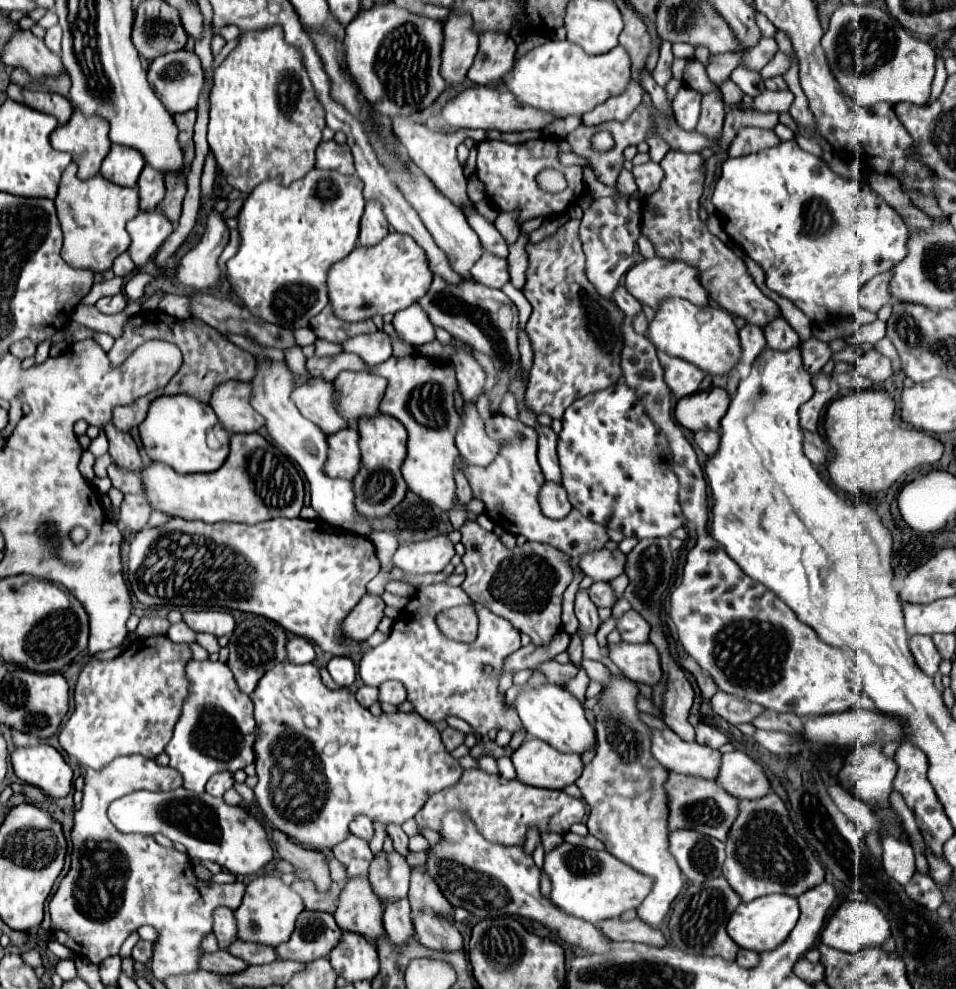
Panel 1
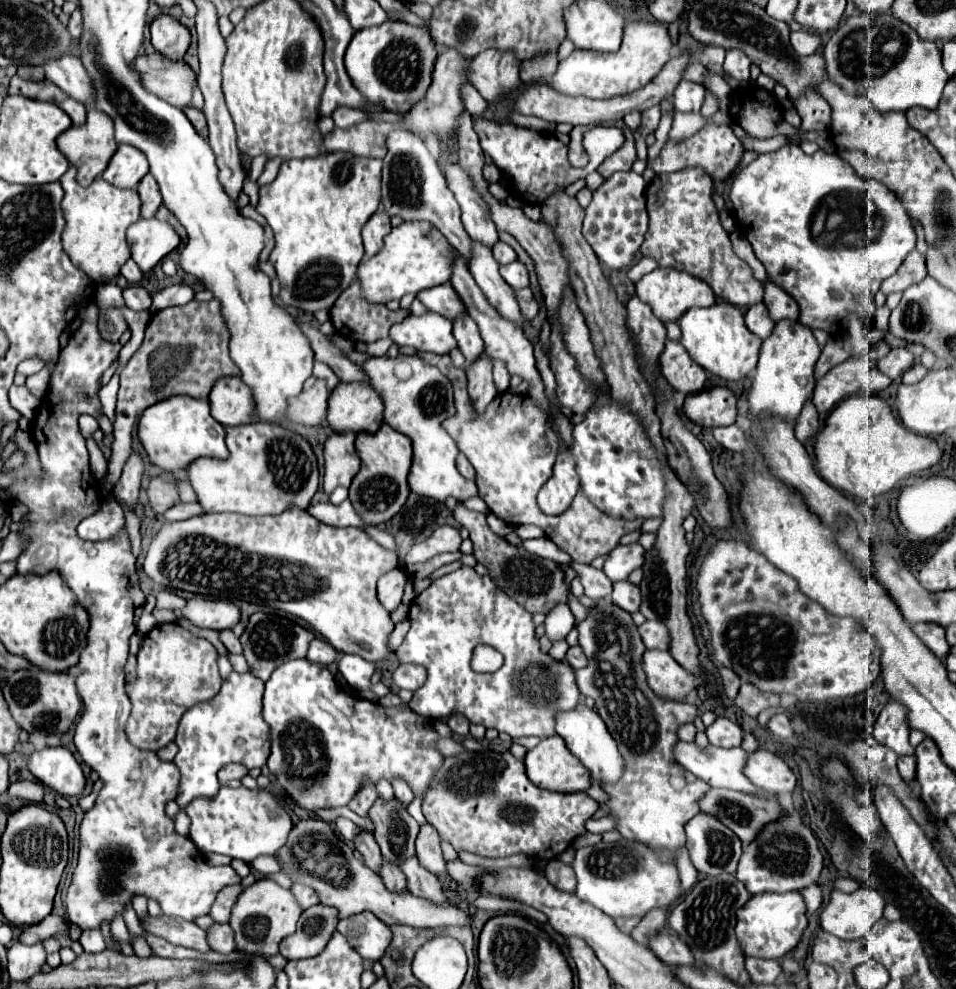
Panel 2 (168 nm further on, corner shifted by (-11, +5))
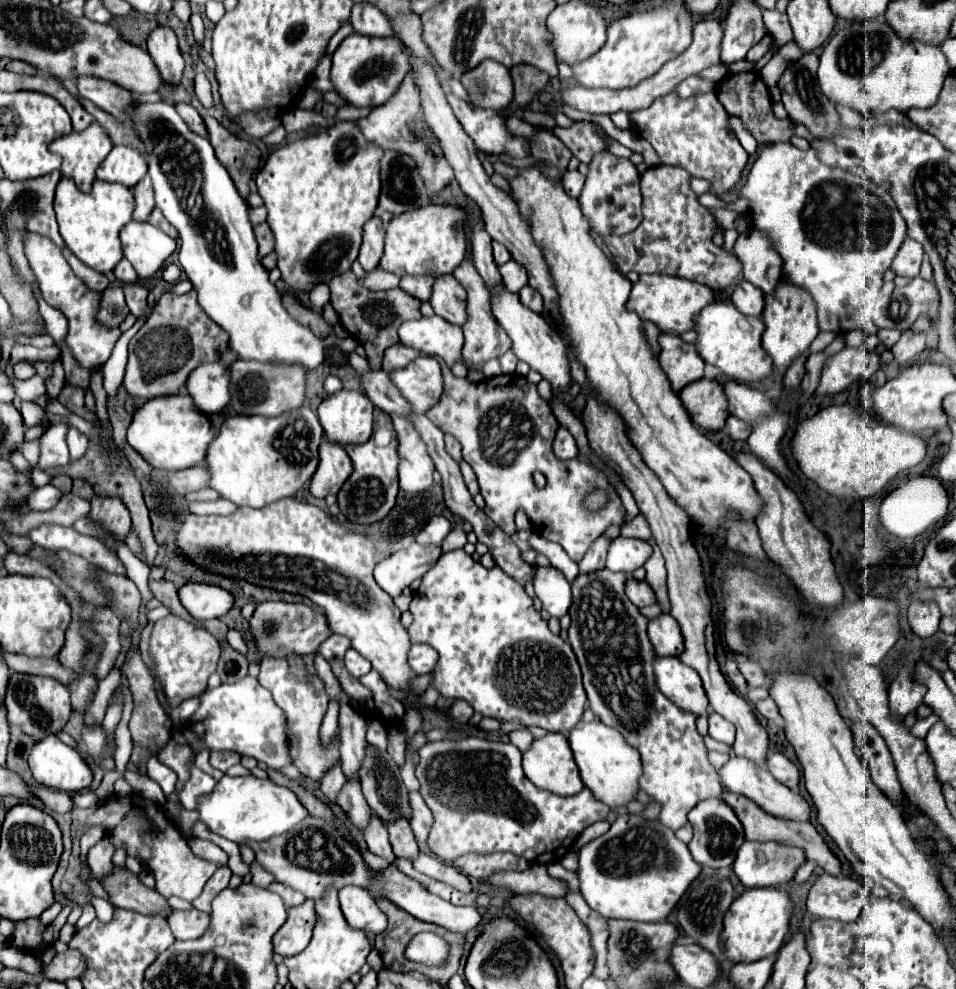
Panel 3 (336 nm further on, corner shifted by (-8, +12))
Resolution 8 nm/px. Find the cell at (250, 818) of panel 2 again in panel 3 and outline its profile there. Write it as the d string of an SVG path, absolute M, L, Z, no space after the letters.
M225 774L215 784L211 794L201 796L197 800L197 814L199 814L199 822L203 822L209 828L209 832L243 846L249 840L263 842L291 830L309 812L301 806L301 802L289 788L279 786L269 778L259 780L251 774L233 778Z

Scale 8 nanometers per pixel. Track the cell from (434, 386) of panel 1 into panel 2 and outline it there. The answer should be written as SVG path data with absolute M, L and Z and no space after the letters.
M398 355L396 359L372 357L362 367L382 397L384 421L412 439L414 459L408 475L410 491L422 497L432 497L436 501L444 501L450 495L466 501L468 497L478 495L476 483L464 479L458 473L458 447L440 425L444 419L454 415L452 387L446 375L440 373L440 369L426 365L422 359L410 355Z

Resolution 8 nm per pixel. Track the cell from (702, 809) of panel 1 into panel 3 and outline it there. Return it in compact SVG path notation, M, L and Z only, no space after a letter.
M723 792L721 798L725 800L725 804L729 804L733 808L733 812L737 814L737 818L741 820L741 824L745 828L745 838L747 840L759 840L759 842L765 842L765 840L783 840L785 844L799 846L799 848L805 850L807 858L815 860L827 874L841 876L841 864L839 864L839 860L831 854L831 850L827 848L827 844L823 842L823 838L819 836L819 832L809 822L793 822L793 820L783 820L783 818L777 818L777 816L771 816L771 814L763 812L763 808L759 808L747 796L741 796L741 794L735 794L735 792Z

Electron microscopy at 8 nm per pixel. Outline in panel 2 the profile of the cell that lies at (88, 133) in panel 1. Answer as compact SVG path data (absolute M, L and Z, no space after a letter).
M88 111L88 119L82 127L70 127L66 129L62 135L58 135L58 149L62 151L62 155L70 161L70 165L74 165L78 169L76 173L76 181L82 187L88 187L96 177L100 177L100 173L108 167L108 161L112 159L114 151L118 149L118 143L114 139L114 123L110 123L110 117L102 111Z

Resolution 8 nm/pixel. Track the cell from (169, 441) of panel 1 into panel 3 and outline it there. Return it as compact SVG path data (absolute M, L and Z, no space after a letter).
M163 396L147 400L135 410L133 422L127 430L127 442L155 468L177 472L183 468L197 466L205 460L211 440L215 440L217 430L213 428L207 414L195 408L191 396Z

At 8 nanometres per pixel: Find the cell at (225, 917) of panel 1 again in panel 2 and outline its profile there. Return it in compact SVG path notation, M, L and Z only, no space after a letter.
M228 885L228 887L222 887L210 907L210 917L216 921L216 923L228 923L230 919L230 911L234 907L234 901L238 899L238 893L242 891L242 885Z

